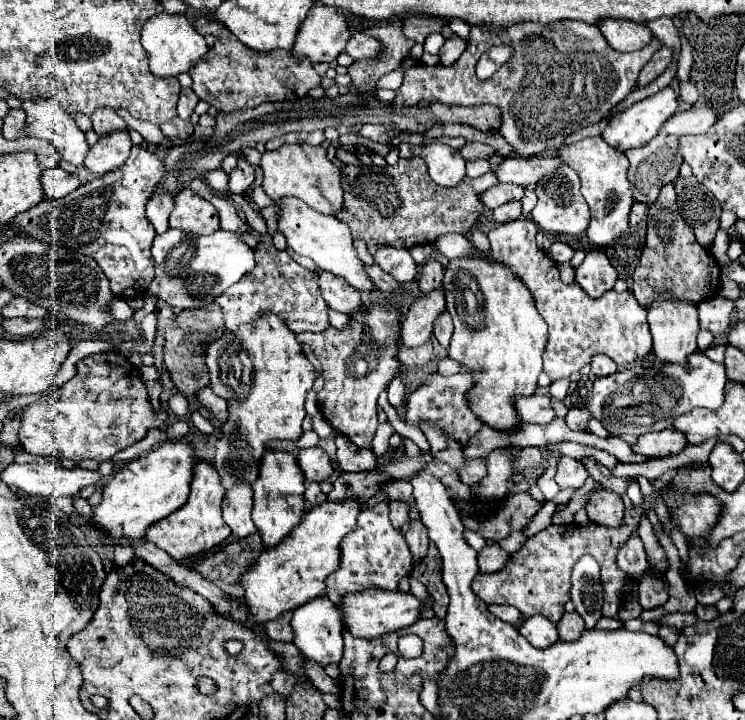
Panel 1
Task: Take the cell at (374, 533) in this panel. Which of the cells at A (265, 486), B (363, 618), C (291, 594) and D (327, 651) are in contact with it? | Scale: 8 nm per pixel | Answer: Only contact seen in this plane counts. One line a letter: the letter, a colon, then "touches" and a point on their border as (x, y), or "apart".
A: apart
B: touches (366, 588)
C: touches (341, 551)
D: touches (331, 600)

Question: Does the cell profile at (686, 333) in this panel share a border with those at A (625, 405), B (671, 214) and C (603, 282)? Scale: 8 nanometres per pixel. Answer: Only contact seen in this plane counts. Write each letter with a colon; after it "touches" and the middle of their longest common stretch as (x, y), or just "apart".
A: touches (679, 364)
B: touches (673, 297)
C: apart

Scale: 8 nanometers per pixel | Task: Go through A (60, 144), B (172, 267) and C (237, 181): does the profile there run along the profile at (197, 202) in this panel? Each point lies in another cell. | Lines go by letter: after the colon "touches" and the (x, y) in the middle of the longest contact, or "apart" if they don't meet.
A: apart
B: touches (194, 236)
C: apart

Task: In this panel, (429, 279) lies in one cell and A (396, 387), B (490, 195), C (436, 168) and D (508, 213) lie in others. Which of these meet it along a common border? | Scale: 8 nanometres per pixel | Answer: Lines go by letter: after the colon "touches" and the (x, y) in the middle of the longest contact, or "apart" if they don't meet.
A: apart
B: apart
C: apart
D: apart

